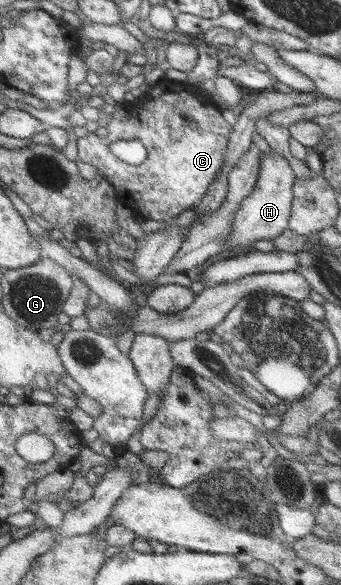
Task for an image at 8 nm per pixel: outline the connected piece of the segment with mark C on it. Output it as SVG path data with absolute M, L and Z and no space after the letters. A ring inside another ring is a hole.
M163 78L161 82L159 82L159 84L153 88L145 88L144 93L145 94L143 96L137 98L134 102L127 104L122 103L123 107L127 111L126 116L123 116L123 114L120 114L118 111L115 112L114 116L109 118L110 124L108 125L106 131L97 131L78 140L78 149L80 150L79 160L87 162L87 164L92 164L97 169L100 169L106 179L111 181L113 186L117 188L118 200L131 209L135 215L138 214L142 218L159 221L161 223L169 222L171 217L181 216L181 214L183 214L183 212L186 210L195 209L195 207L201 206L205 197L209 195L209 189L212 187L212 184L214 184L214 182L220 178L220 174L224 171L224 168L226 168L225 153L227 153L229 142L231 142L234 126L233 124L229 124L229 122L227 122L227 118L223 116L223 107L218 102L210 100L208 94L205 91L203 91L201 88L192 87L188 82L171 82L169 79ZM121 140L139 140L140 142L143 142L143 144L147 146L147 150L149 150L149 157L147 157L147 160L141 164L141 166L135 166L125 162L124 160L121 160L119 157L116 157L115 154L111 152L111 145Z

